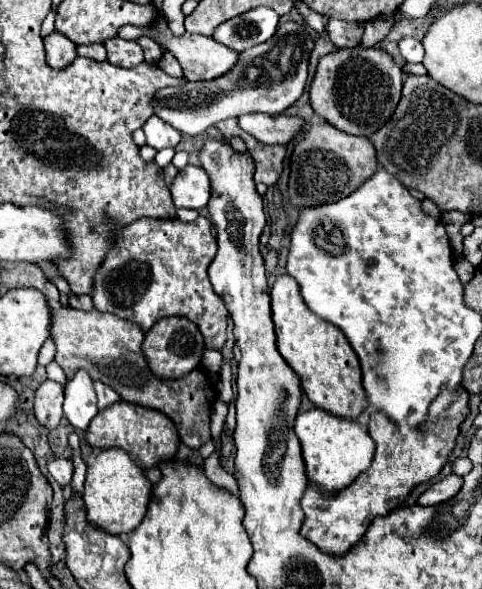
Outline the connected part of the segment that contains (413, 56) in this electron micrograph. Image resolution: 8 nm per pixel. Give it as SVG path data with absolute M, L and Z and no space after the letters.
M403 37L399 41L399 51L407 63L421 63L423 61L423 45L417 43L413 37Z

